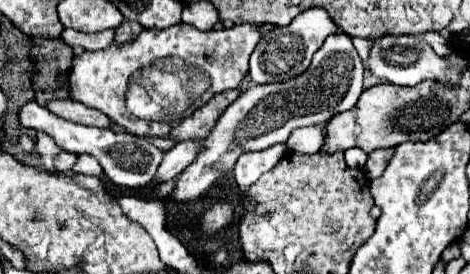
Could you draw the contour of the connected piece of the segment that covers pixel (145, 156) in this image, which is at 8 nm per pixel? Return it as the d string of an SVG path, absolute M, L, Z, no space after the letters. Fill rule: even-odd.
M27 102L25 106L21 106L17 116L19 116L21 126L33 128L33 130L43 130L57 142L59 148L73 152L73 154L87 152L87 154L95 156L99 160L99 164L103 166L105 174L109 176L109 180L119 186L139 188L139 186L149 184L155 176L155 170L159 168L159 162L163 160L163 154L165 154L163 150L159 150L151 142L147 142L145 138L137 138L127 132L113 132L107 128L91 128L91 126L67 122L67 120L51 114L45 106L39 106L37 102Z

